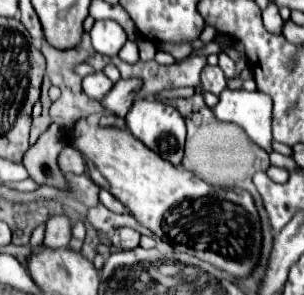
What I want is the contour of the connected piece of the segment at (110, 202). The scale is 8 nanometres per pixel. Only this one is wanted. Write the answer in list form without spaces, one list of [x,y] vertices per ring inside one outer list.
[[[101,190],[101,194],[99,194],[99,200],[101,200],[101,204],[105,206],[105,208],[109,208],[111,212],[117,212],[117,214],[123,214],[123,212],[127,212],[127,208],[113,196],[113,194],[109,194],[107,190]]]

